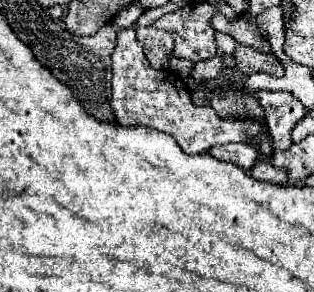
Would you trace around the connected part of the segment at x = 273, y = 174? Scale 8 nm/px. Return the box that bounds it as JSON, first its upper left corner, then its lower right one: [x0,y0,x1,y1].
[250,159,286,183]

